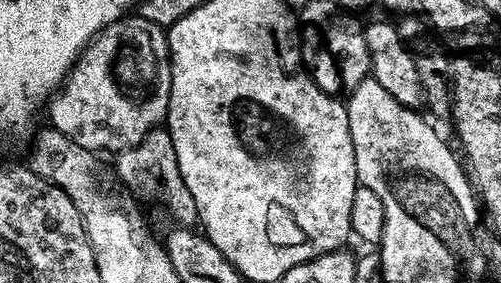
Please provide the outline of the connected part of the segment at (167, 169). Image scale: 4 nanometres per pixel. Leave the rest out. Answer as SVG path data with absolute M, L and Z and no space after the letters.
M168 129L152 130L147 136L143 136L143 140L139 140L139 144L116 151L115 158L117 158L117 178L123 185L145 198L154 198L177 221L174 223L178 227L189 228L197 222L195 200L191 200L187 184L183 184L183 172L179 172L177 167L175 144Z

